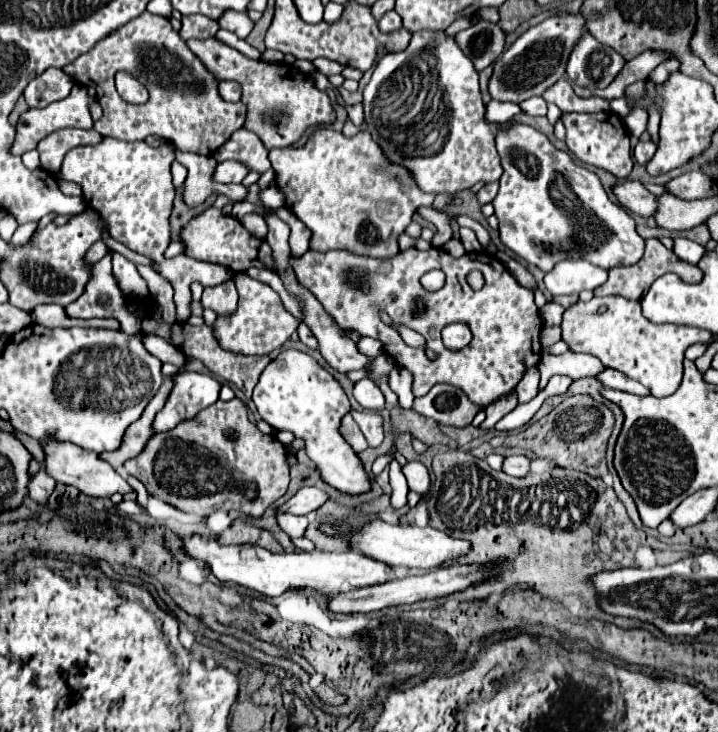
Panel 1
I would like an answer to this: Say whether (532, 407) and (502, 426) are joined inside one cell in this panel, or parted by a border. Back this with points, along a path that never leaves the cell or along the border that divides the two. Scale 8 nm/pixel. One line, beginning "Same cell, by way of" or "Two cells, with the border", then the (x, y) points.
Same cell, by way of (517, 418)

